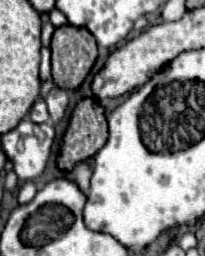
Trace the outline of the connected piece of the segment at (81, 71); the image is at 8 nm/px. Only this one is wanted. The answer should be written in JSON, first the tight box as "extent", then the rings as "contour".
{"extent":[51,25,97,89],"contour":[[[61,25],[51,39],[53,81],[61,89],[77,89],[97,59],[95,37],[75,25]]]}

